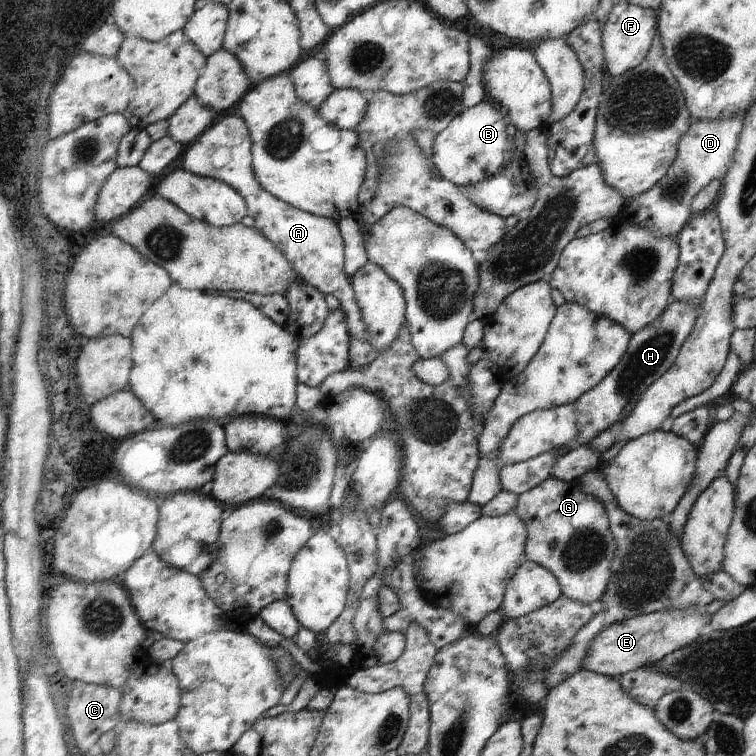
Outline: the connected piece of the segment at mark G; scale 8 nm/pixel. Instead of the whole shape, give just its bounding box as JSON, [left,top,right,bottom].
[514,476,617,606]

